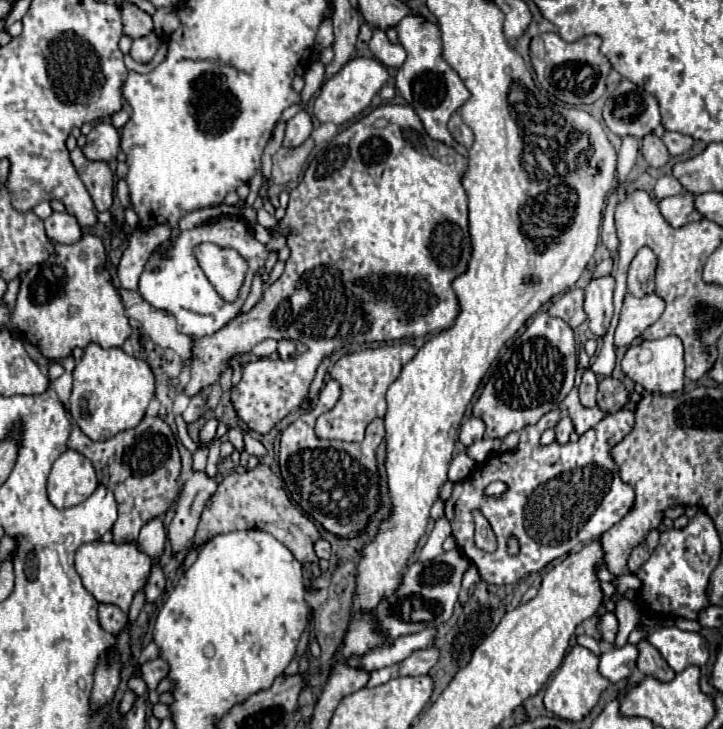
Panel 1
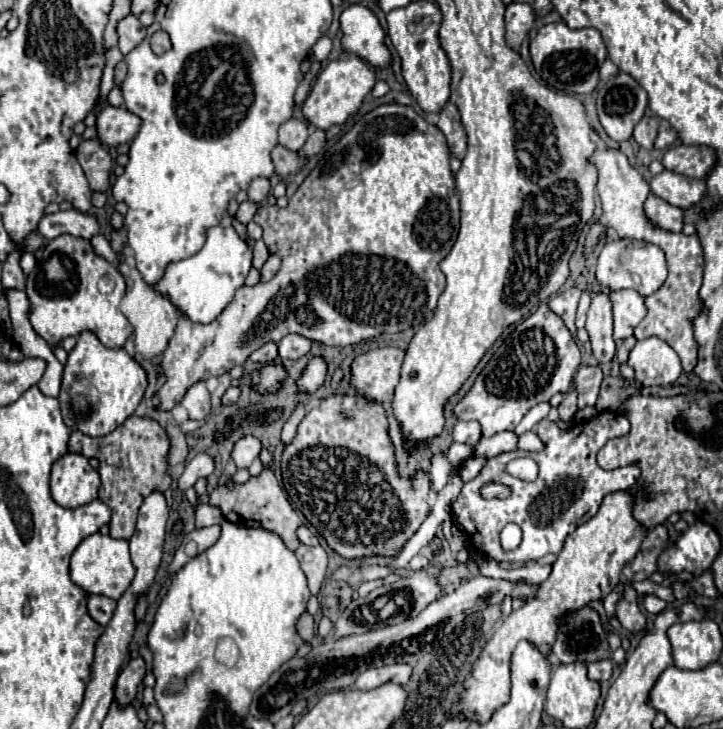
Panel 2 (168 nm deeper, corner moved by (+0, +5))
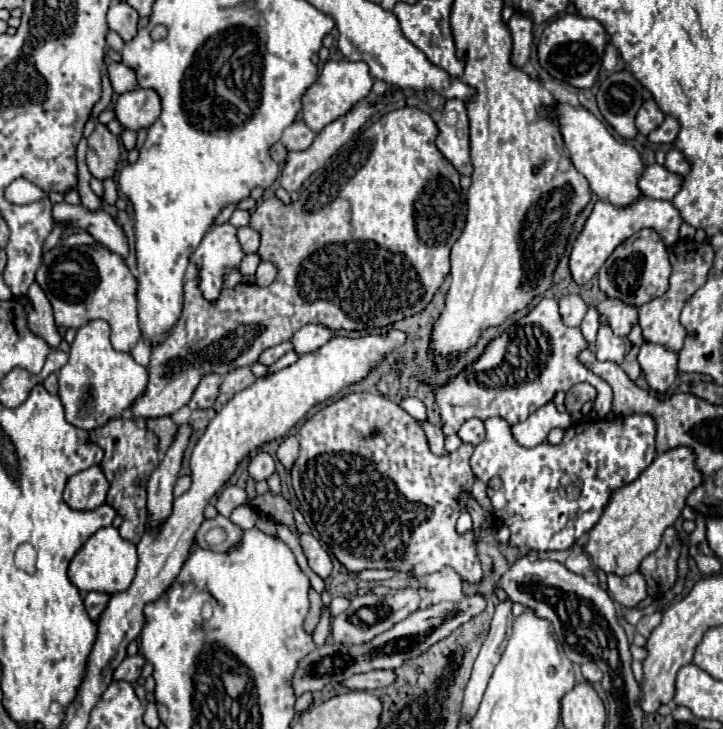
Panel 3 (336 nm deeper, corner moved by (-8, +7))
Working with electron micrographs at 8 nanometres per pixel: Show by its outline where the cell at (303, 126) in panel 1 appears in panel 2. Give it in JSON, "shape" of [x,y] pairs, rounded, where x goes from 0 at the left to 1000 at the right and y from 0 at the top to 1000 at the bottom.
{"shape":[[[401,162],[385,178],[385,195],[404,209],[412,209],[423,192],[426,192],[426,170],[420,165]]]}

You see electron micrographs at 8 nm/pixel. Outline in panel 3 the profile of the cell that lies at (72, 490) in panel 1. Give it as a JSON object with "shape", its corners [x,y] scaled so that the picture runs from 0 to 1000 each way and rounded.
{"shape":[[[124,639],[94,656],[89,689],[102,700],[130,700],[144,691],[149,658],[136,639]]]}

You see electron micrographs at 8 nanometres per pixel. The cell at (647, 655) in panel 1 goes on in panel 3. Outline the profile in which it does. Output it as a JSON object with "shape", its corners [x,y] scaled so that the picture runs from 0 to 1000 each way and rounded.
{"shape":[[[877,785],[863,793],[841,790],[841,812],[846,823],[852,823],[858,831],[866,831],[866,834],[880,834],[896,818],[893,798],[885,785]]]}

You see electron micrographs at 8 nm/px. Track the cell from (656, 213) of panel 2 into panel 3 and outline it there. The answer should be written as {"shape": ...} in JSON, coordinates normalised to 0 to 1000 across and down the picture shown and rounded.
{"shape":[[[891,269],[869,285],[852,285],[844,277],[827,274],[816,299],[811,302],[805,321],[794,332],[794,340],[788,348],[788,370],[791,370],[794,387],[811,390],[813,384],[819,384],[819,379],[830,370],[830,365],[838,359],[838,354],[849,346],[849,340],[855,335],[860,335],[866,326],[871,326],[877,318],[885,318],[888,313],[902,313],[916,324],[918,335],[932,335],[938,329],[941,307],[943,307],[943,296],[941,296],[938,285],[932,285],[929,277],[899,274]]]}

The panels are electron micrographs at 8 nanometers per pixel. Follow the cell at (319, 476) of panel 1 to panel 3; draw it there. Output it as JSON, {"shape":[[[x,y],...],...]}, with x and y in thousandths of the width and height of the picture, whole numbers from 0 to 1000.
{"shape":[[[498,538],[498,540],[481,540],[454,557],[448,557],[445,562],[440,562],[432,573],[426,573],[415,593],[412,593],[412,601],[415,601],[415,626],[409,628],[407,639],[404,639],[404,667],[407,667],[407,675],[409,675],[409,683],[415,689],[415,697],[429,705],[432,716],[434,716],[434,724],[440,730],[440,735],[454,746],[454,752],[462,757],[462,763],[473,771],[473,776],[479,776],[484,785],[487,785],[487,763],[492,765],[492,776],[520,776],[520,779],[545,779],[545,782],[567,782],[567,776],[573,779],[573,790],[586,790],[592,785],[603,785],[609,782],[611,776],[625,776],[636,790],[639,796],[647,796],[647,798],[664,798],[669,785],[664,779],[664,768],[661,768],[661,760],[658,760],[658,749],[656,749],[656,730],[647,730],[647,733],[633,733],[628,727],[631,722],[631,713],[636,708],[636,702],[642,700],[633,689],[631,689],[631,680],[639,675],[639,672],[650,672],[653,669],[653,645],[650,645],[650,626],[656,620],[656,612],[653,609],[639,609],[631,620],[620,623],[620,626],[600,626],[592,615],[592,604],[589,604],[589,595],[586,590],[581,587],[581,582],[562,565],[556,562],[548,551],[531,546],[531,543],[523,543],[523,540],[509,540],[509,538]]]}

